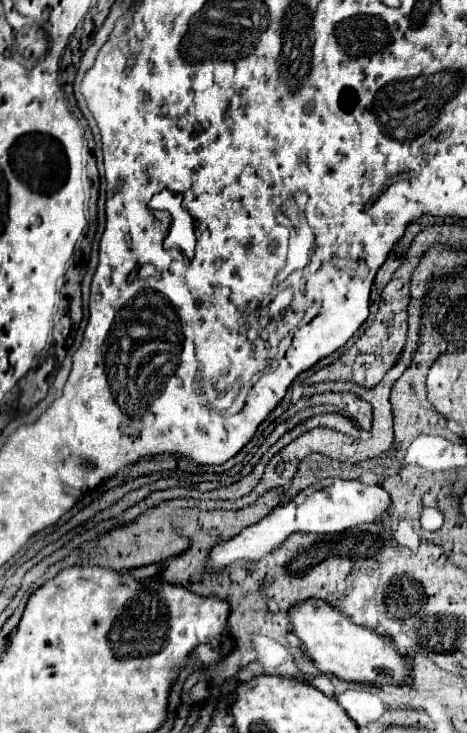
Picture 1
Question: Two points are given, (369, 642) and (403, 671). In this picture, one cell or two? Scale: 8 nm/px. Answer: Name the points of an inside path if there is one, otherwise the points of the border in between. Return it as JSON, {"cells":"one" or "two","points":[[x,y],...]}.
{"cells":"one","points":[[386,658]]}

